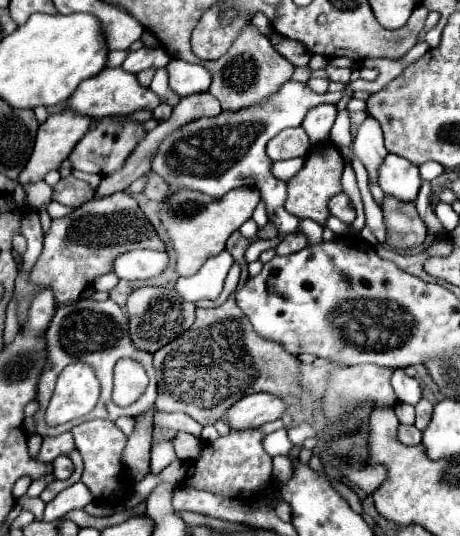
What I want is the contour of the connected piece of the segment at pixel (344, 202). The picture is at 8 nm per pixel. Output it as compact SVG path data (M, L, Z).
M342 192L342 194L336 194L334 198L330 198L328 202L328 210L332 216L340 218L344 224L350 224L354 218L356 218L356 210L350 202L350 198Z

